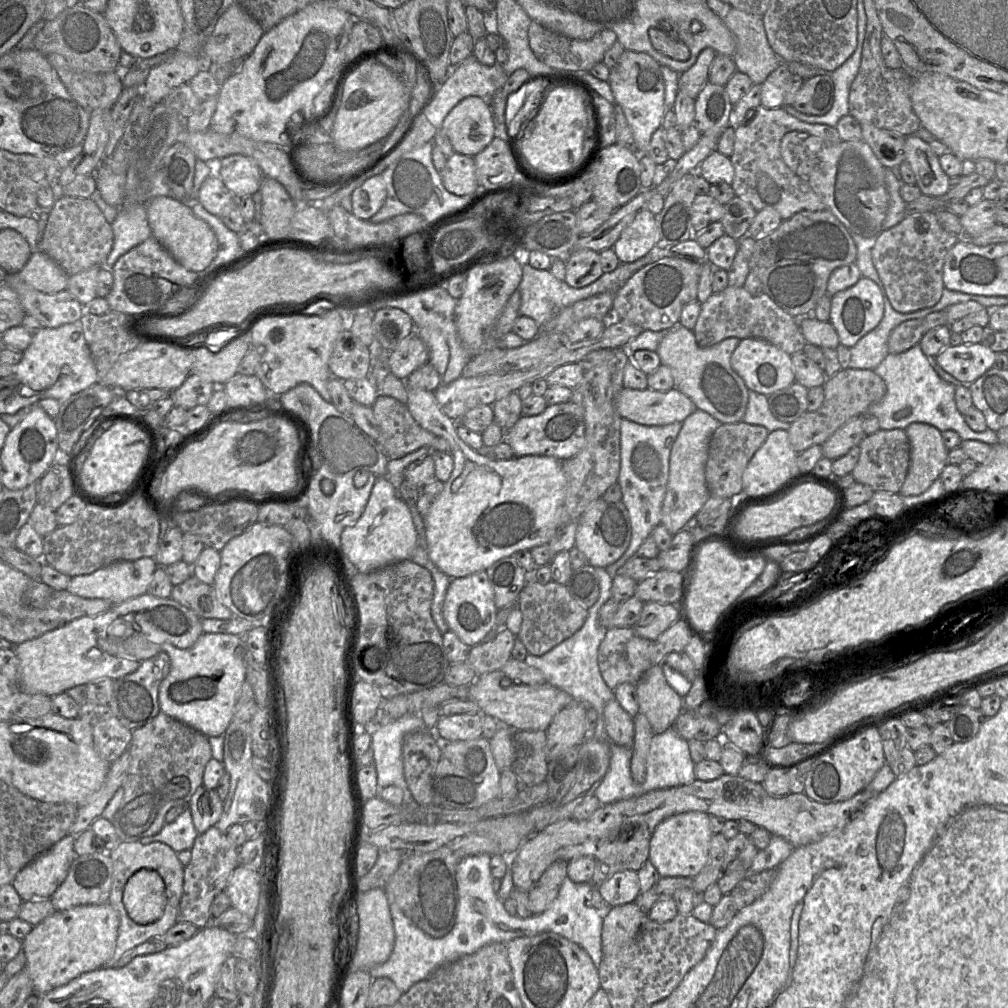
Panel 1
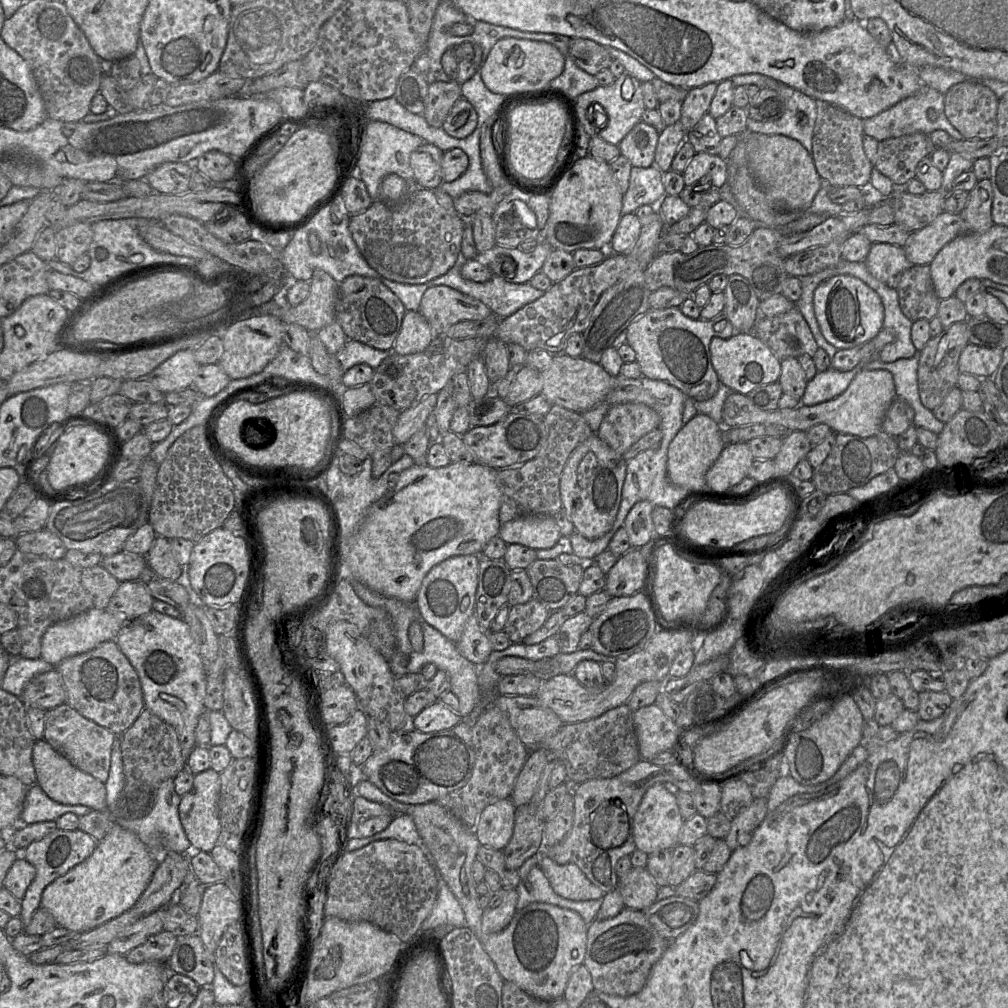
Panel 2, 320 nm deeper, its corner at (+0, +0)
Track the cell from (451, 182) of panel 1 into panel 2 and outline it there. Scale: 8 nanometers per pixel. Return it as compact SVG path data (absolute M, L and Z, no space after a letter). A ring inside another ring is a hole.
M429 143L412 152L410 165L418 187L436 189L444 182L441 169L443 154L442 150Z

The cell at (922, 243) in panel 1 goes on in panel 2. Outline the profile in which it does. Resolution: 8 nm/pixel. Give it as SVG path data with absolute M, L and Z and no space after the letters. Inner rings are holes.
M882 242L872 243L865 264L876 279L894 289L903 272L913 266L902 247Z

